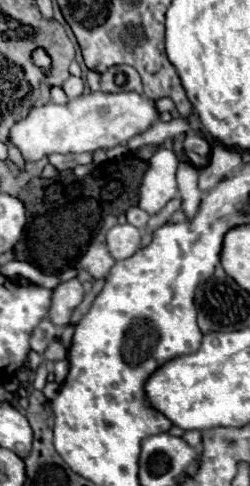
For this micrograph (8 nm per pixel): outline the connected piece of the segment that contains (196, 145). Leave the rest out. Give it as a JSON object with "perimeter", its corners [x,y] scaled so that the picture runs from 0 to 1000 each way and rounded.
{"perimeter":[[[756,274],[740,286],[732,286],[732,307],[740,311],[772,311],[804,323],[836,323],[836,311],[844,311],[844,298],[788,274]]]}

